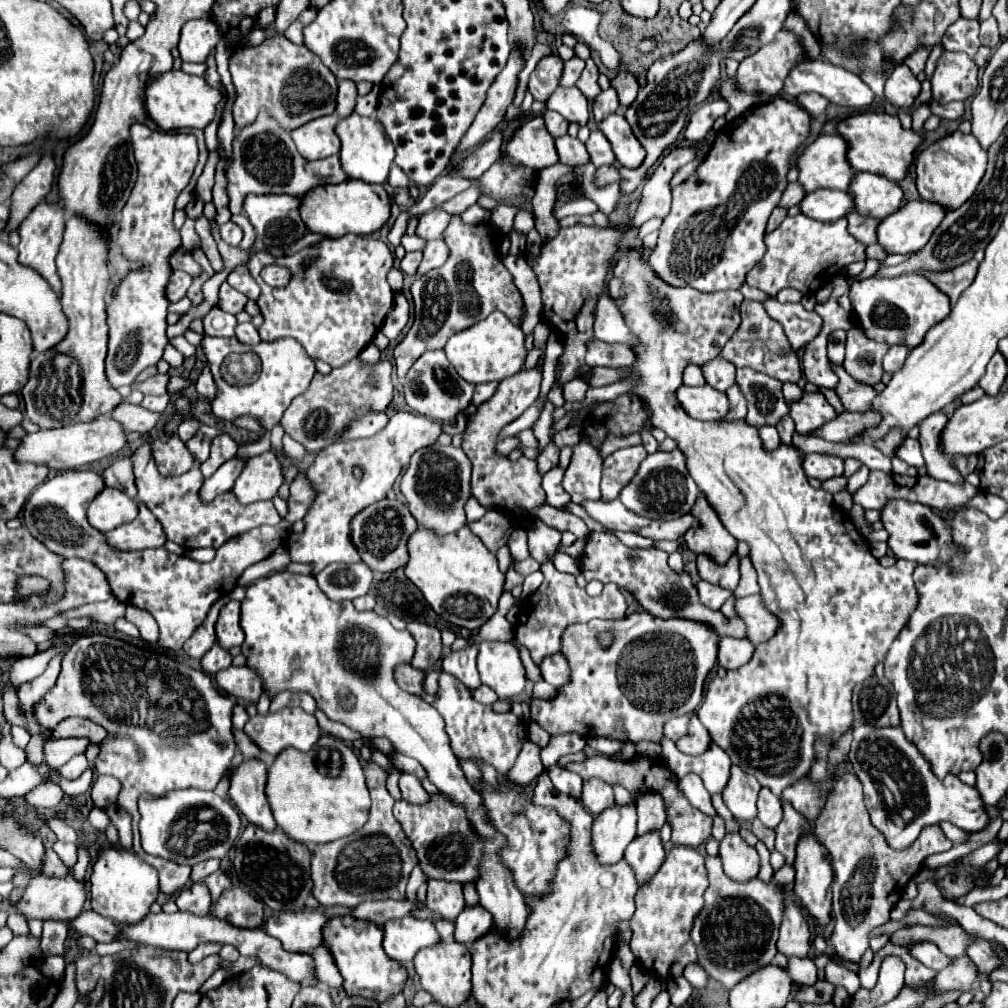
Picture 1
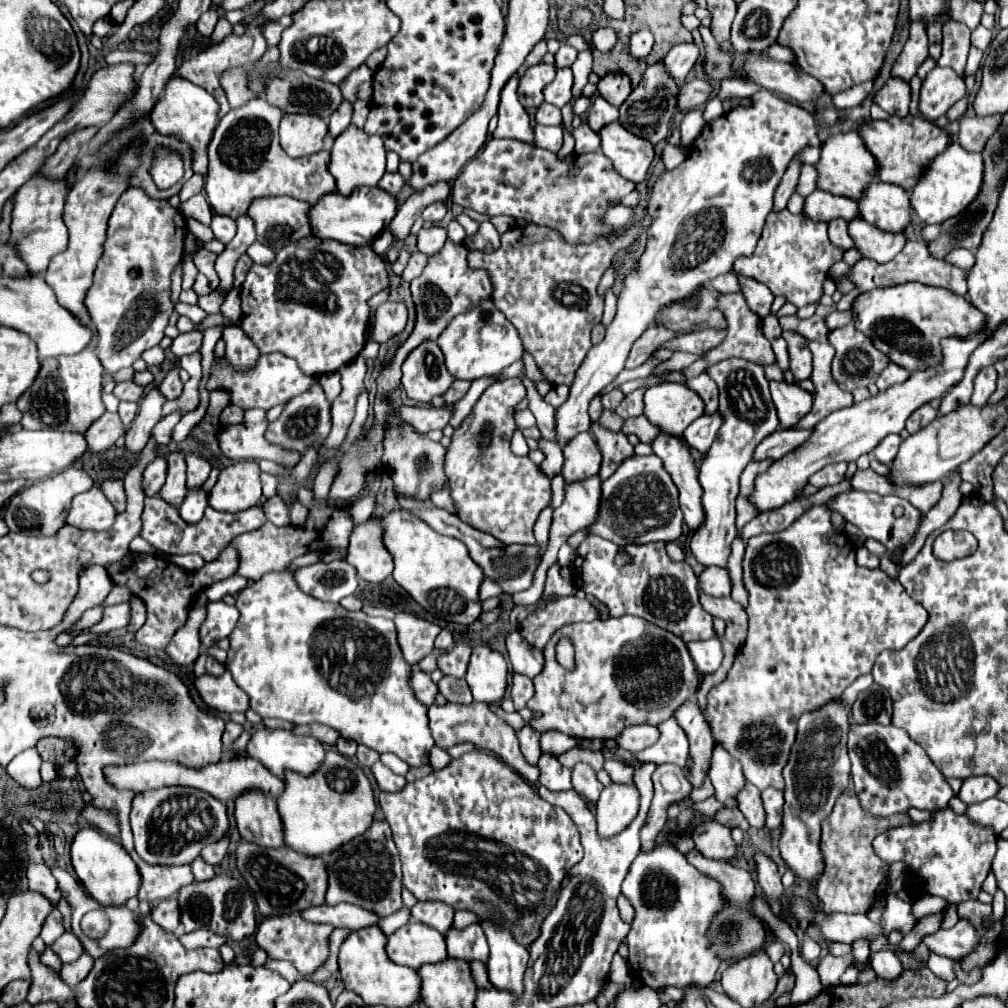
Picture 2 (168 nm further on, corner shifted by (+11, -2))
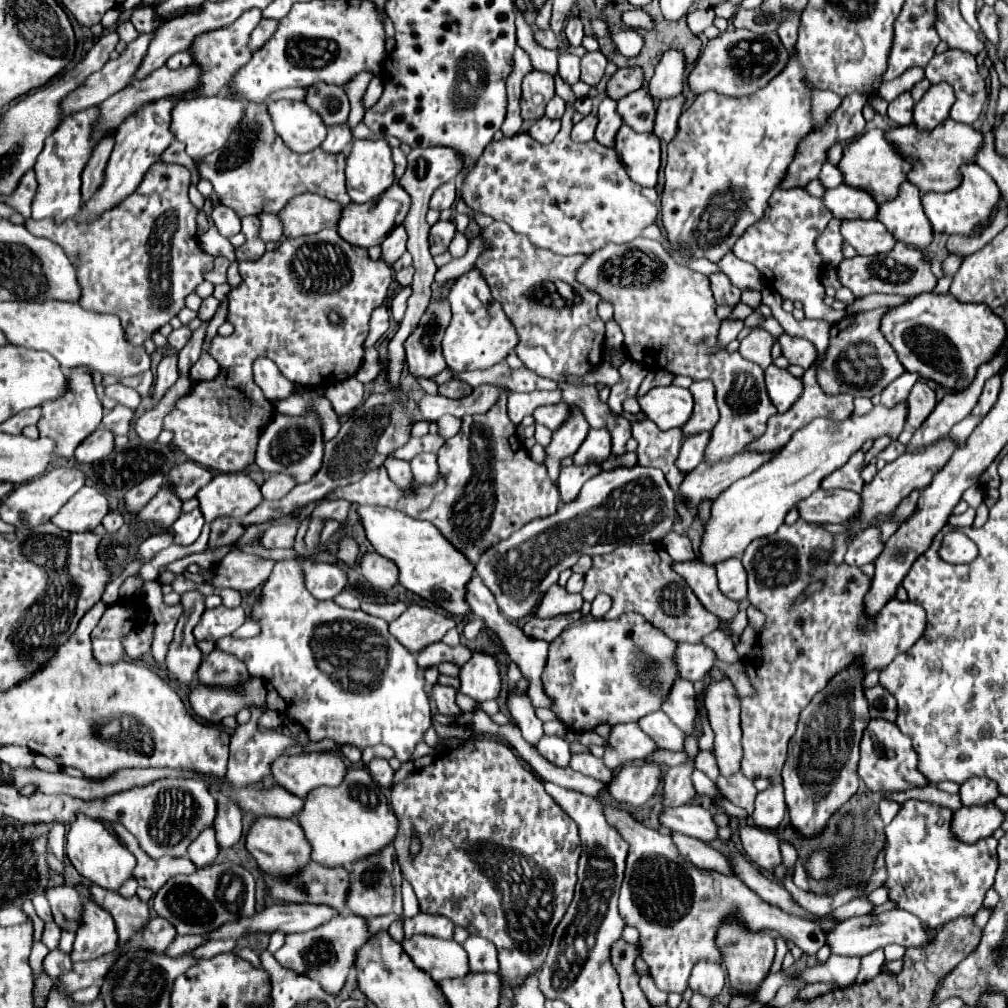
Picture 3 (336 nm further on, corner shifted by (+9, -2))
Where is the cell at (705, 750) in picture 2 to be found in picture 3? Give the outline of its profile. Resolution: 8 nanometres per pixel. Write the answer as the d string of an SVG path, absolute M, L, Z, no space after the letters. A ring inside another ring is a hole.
M676 679L670 695L662 703L662 711L672 719L676 727L686 733L694 731L694 717L696 717L696 691L690 681Z

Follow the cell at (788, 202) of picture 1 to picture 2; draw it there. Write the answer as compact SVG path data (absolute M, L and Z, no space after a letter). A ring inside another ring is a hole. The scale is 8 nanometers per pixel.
M804 165L802 171L800 171L800 179L798 179L798 185L794 189L794 193L806 197L810 195L812 191L816 191L816 169L812 165Z

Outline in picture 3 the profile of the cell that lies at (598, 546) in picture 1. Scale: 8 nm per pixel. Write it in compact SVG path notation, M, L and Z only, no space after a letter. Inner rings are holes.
M660 543L622 545L606 555L596 555L592 569L584 577L582 597L592 603L594 595L606 593L612 597L612 607L604 619L618 619L622 613L640 613L654 627L662 629L676 643L700 643L702 637L720 627L720 619L710 615L696 595L686 587L686 581L672 571L672 557Z

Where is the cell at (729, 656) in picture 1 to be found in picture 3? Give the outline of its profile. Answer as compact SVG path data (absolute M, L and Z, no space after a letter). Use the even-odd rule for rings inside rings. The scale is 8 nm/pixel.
M682 643L682 645L678 645L674 659L678 665L678 677L696 683L696 681L704 679L704 675L714 667L716 655L712 649L704 647L702 643L698 643L698 645Z

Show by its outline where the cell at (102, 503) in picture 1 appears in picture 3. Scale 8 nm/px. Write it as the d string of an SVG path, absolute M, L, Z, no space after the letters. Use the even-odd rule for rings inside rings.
M82 487L50 521L62 531L84 533L98 527L108 513L108 501L98 489Z

